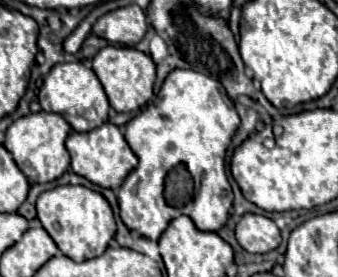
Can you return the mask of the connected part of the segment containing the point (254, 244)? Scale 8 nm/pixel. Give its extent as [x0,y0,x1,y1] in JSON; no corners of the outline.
[236,215,280,253]

